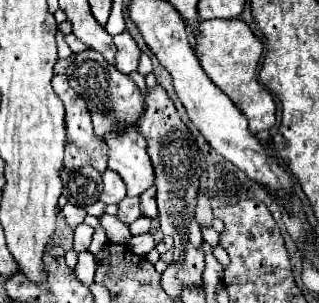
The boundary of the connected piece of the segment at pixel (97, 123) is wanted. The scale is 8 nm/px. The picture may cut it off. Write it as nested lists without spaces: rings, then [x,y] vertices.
[[[85,49],[85,51],[77,53],[73,63],[65,71],[65,75],[69,79],[71,89],[75,89],[87,101],[91,119],[93,119],[93,127],[95,127],[95,135],[99,135],[101,139],[117,123],[135,125],[135,121],[139,119],[139,115],[145,109],[139,87],[127,75],[119,73],[119,69],[115,69],[115,65],[109,65],[95,49]]]

